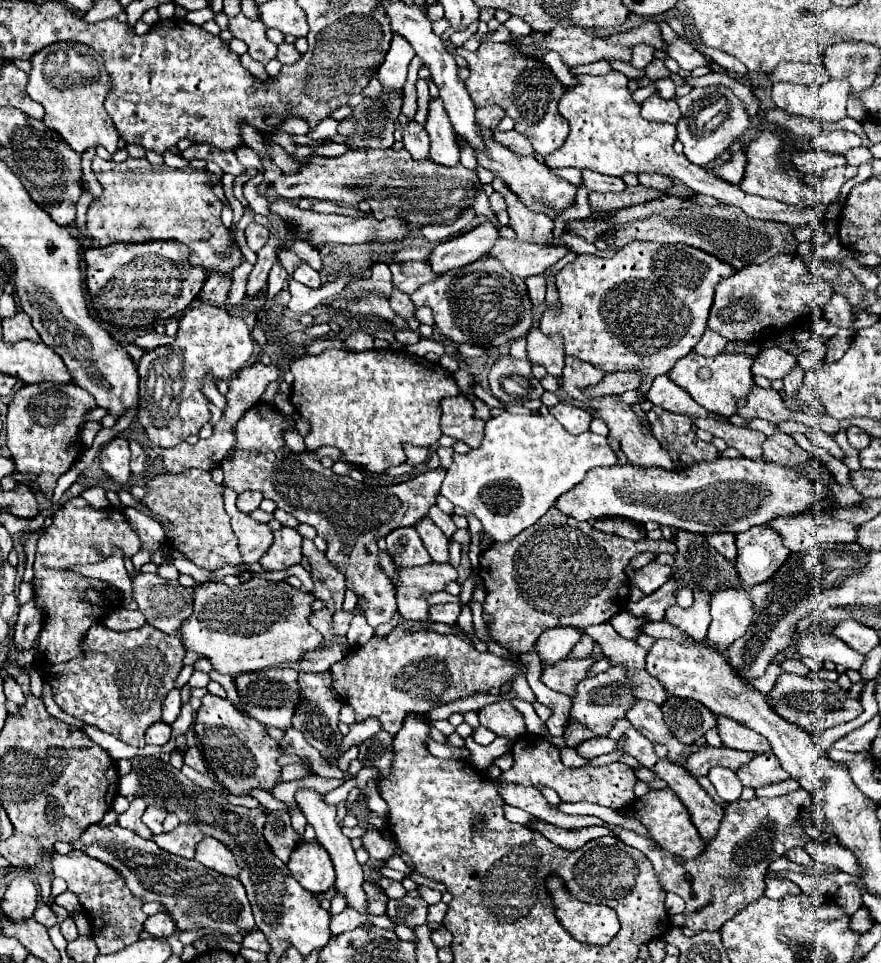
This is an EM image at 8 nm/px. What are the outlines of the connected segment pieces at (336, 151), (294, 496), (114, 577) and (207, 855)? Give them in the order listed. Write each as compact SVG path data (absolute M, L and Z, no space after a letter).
M330 143L329 145L323 145L320 147L312 148L313 152L325 157L335 157L344 154L349 147L344 143Z
M257 402L251 406L245 416L237 422L235 426L235 444L229 452L229 456L221 462L221 468L225 472L223 484L233 488L237 494L245 490L259 490L265 498L273 500L277 508L293 514L299 522L309 524L317 530L317 534L327 542L327 560L345 576L345 584L349 590L353 590L359 598L359 606L363 608L363 616L367 618L369 626L377 628L379 624L385 624L393 618L397 612L397 602L395 602L395 588L391 580L385 576L383 568L377 564L377 538L385 538L391 530L397 528L407 528L415 526L423 516L427 516L429 508L435 504L439 496L441 482L445 478L445 472L433 470L419 474L417 478L403 482L403 484L393 484L393 486L373 486L365 482L355 482L351 476L337 476L333 470L323 468L323 464L317 460L315 452L305 450L303 454L295 454L283 440L283 434L293 428L293 418L287 418L283 412L273 408L273 404L267 402Z
M115 550L109 558L105 558L103 562L95 562L95 564L75 564L69 566L69 570L73 570L75 574L87 576L87 578L97 578L101 576L101 580L113 584L115 588L123 592L125 598L132 598L133 587L131 579L123 566L123 552Z
M205 838L197 844L197 862L201 862L205 868L211 868L215 872L221 872L223 876L239 876L239 864L235 856L229 852L229 848L215 840L215 838Z

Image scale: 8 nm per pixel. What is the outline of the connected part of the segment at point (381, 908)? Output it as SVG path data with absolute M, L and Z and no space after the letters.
M363 882L363 890L367 892L367 912L373 916L381 916L387 910L387 896L379 886L373 886L369 882Z

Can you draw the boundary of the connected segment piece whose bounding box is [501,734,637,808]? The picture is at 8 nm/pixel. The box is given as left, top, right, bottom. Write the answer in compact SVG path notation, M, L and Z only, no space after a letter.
M525 734L519 740L515 740L511 754L515 756L515 764L511 770L503 772L501 778L509 784L523 784L523 786L549 786L553 788L563 802L593 802L609 808L623 808L627 806L635 794L633 784L637 782L633 770L621 762L613 762L603 768L583 766L583 768L567 768L559 760L559 750L551 746L543 736Z

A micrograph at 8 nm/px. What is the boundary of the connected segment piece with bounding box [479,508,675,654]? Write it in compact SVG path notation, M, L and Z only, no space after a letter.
M551 508L535 526L515 536L515 540L507 544L491 544L491 548L481 554L479 576L483 578L483 586L487 584L487 600L483 606L495 618L491 626L495 642L513 654L521 654L529 652L539 634L547 628L575 626L583 630L585 626L607 622L607 594L629 594L629 578L625 568L635 554L643 552L652 552L655 557L663 552L673 554L675 544L649 538L633 542L615 534L605 534L591 528L589 522L577 522L557 508Z

